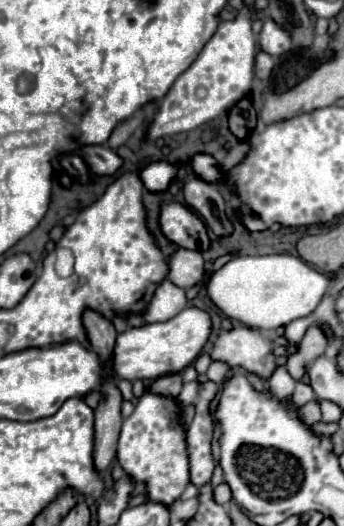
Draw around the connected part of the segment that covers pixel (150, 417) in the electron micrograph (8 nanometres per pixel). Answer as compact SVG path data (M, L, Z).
M146 391L138 399L134 413L122 423L116 459L134 483L144 483L148 501L170 505L180 499L186 485L190 483L186 429L182 425L180 401Z

